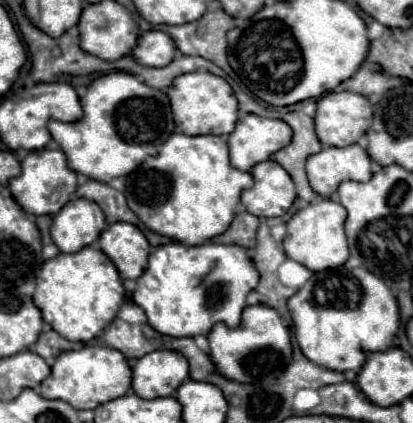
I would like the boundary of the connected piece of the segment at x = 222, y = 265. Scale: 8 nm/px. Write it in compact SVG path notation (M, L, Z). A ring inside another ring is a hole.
M167 243L149 255L145 273L137 279L133 301L145 311L147 323L169 337L209 335L215 323L237 327L245 299L259 283L259 271L239 245L203 243L185 247L181 243Z

